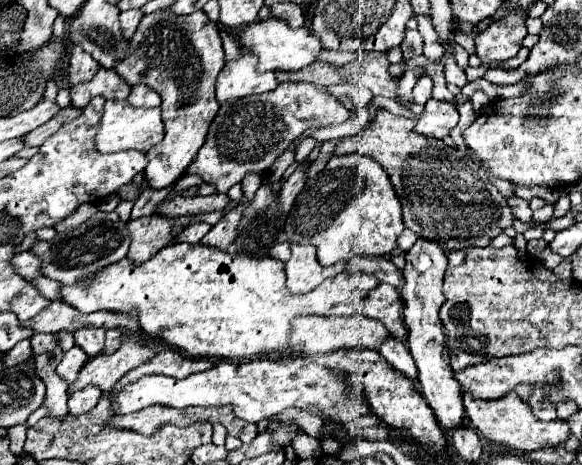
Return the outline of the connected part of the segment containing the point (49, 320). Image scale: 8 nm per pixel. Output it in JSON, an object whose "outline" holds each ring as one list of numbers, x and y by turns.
{"outline":[[56,300,48,308,44,308,40,314,36,314,32,320,20,322,24,328,32,328,34,332,58,332,60,328,74,332,76,328,82,326,102,326,102,328,126,328,130,332,140,332,136,324,136,316,116,316,114,312,92,312,92,314,82,314,74,306]]}

